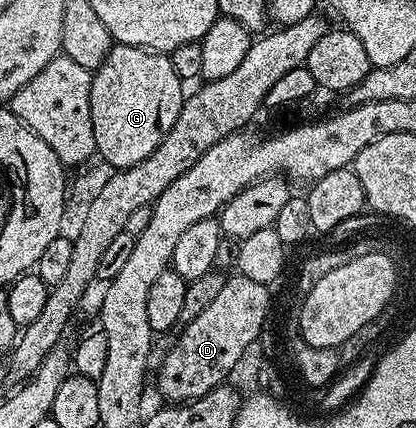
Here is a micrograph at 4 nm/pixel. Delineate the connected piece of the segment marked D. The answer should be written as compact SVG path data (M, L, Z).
M240 275L228 276L224 280L221 292L213 298L213 303L197 315L188 325L178 330L179 338L164 352L163 361L157 367L159 373L159 393L167 403L186 403L195 401L201 395L213 391L228 380L227 376L236 371L245 349L259 337L262 323L265 322L266 313L270 311L272 290L266 285L253 282Z

